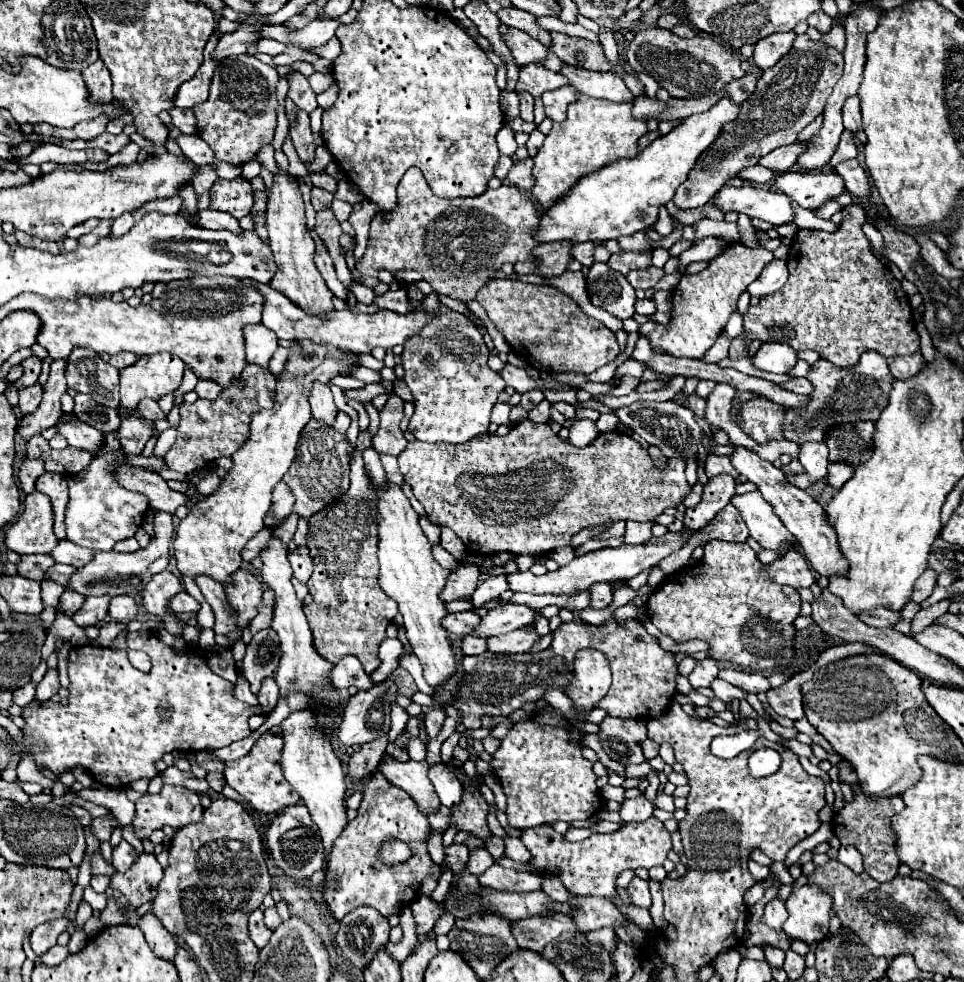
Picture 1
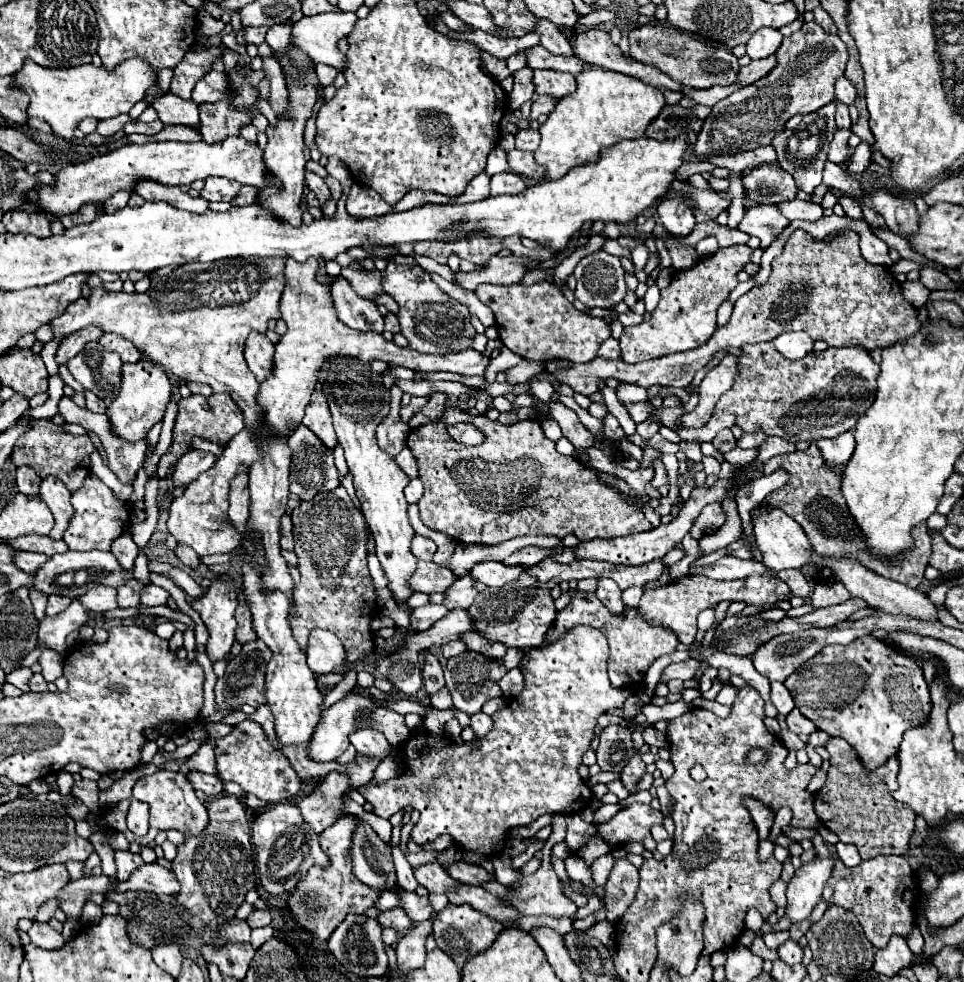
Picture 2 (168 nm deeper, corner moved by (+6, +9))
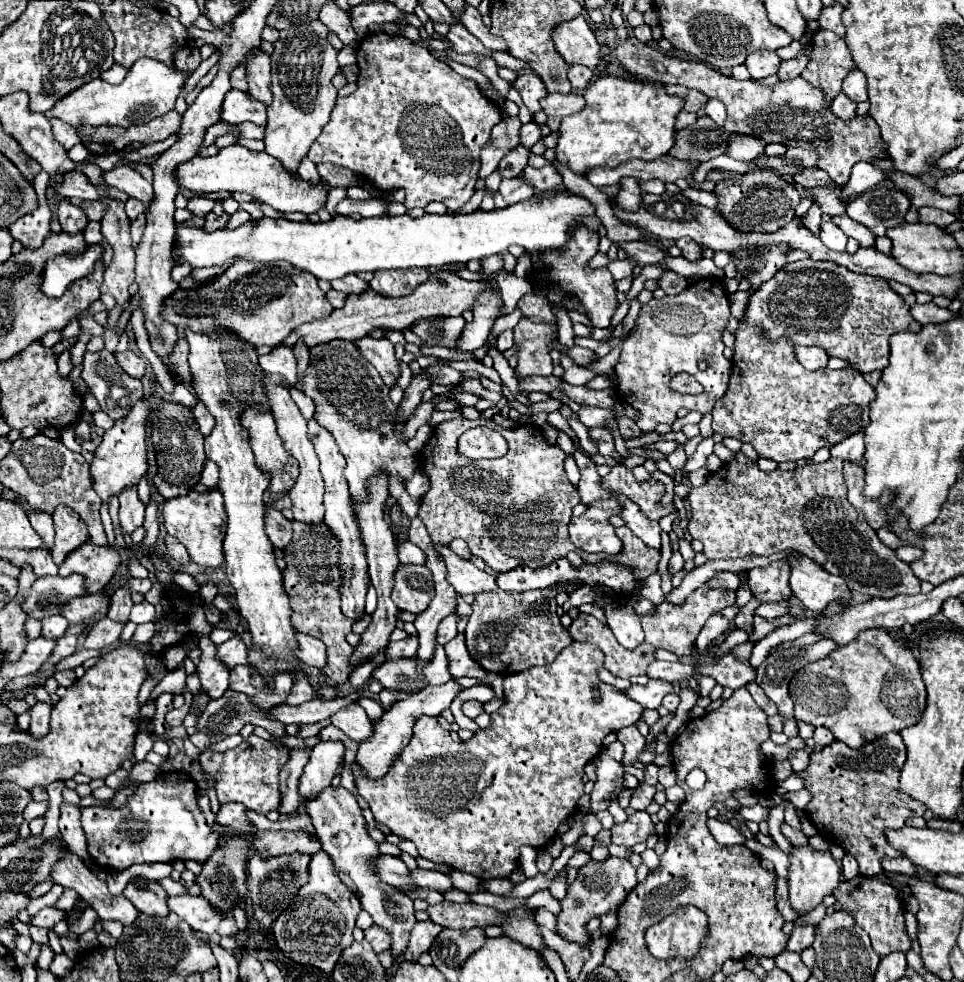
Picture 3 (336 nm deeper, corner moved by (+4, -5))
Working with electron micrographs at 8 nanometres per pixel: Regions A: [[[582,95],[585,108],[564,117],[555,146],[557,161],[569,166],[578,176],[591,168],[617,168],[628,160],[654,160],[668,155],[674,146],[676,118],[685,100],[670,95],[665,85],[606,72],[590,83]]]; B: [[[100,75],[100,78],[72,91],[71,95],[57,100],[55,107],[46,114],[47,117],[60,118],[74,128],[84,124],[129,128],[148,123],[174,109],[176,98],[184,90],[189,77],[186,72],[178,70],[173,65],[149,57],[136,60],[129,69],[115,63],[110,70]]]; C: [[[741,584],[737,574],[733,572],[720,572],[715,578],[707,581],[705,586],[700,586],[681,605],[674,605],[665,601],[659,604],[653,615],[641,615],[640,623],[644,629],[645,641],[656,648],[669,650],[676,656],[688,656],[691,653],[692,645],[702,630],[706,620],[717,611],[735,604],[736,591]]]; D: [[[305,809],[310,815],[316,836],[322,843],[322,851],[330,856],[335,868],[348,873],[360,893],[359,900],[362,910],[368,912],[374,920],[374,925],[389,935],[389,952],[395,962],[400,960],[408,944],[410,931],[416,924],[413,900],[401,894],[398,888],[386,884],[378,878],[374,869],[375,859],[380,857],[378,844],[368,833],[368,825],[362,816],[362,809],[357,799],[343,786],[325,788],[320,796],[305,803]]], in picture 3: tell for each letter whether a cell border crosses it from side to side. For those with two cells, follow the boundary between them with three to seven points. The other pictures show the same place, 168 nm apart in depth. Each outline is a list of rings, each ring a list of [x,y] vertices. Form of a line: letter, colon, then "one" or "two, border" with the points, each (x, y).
A: one
B: two, border (128, 69), (123, 80), (117, 84), (99, 78)
C: two, border (706, 584), (725, 586), (735, 591)
D: one

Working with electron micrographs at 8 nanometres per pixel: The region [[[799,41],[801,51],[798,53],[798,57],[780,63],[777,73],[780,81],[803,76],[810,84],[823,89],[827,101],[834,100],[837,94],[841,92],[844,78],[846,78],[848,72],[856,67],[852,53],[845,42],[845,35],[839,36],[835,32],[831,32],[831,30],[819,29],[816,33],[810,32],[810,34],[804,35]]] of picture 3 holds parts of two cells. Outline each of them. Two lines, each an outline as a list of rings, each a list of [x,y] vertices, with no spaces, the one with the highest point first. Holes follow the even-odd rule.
[[[819,29],[813,39],[811,60],[802,76],[810,84],[823,89],[830,102],[841,92],[844,78],[856,63],[845,42],[845,35]]]
[[[814,32],[806,34],[800,39],[801,51],[798,53],[798,57],[781,61],[778,70],[778,76],[780,81],[792,80],[796,77],[801,77],[804,70],[808,67],[808,62],[811,60],[811,48],[814,42]]]

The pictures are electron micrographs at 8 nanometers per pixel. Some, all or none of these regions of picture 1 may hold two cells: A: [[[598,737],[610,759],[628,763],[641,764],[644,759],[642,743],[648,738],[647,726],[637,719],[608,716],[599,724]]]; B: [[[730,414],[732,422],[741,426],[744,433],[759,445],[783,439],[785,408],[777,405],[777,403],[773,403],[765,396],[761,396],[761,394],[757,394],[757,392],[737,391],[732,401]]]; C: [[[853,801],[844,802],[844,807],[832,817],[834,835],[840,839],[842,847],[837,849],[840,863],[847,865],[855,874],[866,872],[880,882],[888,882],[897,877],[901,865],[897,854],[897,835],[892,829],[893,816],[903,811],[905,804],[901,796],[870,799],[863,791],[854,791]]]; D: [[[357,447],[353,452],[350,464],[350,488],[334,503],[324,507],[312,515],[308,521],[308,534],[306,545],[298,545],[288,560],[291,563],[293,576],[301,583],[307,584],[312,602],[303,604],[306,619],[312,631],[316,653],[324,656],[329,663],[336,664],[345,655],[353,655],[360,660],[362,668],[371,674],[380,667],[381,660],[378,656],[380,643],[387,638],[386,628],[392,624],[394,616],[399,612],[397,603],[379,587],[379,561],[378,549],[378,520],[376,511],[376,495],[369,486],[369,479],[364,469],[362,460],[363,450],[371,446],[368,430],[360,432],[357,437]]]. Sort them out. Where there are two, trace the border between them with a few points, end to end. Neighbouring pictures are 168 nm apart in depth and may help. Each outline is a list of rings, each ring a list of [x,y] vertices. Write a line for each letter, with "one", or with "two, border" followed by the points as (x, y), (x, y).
A: one
B: two, border (760, 396), (748, 399), (738, 407), (738, 417), (741, 425)
C: two, border (842, 846), (851, 844), (858, 851), (862, 857), (861, 862), (864, 871)
D: two, border (306, 545), (312, 561), (312, 572), (307, 584)

